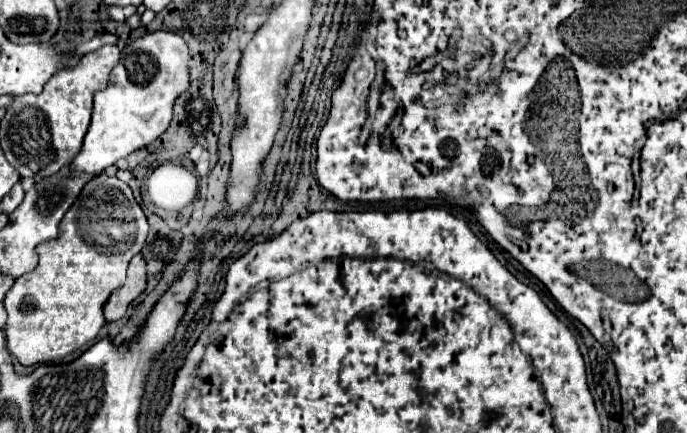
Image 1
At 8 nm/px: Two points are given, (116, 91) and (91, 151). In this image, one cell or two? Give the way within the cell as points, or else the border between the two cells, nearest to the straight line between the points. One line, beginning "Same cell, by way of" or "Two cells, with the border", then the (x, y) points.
Same cell, by way of (104, 141)

